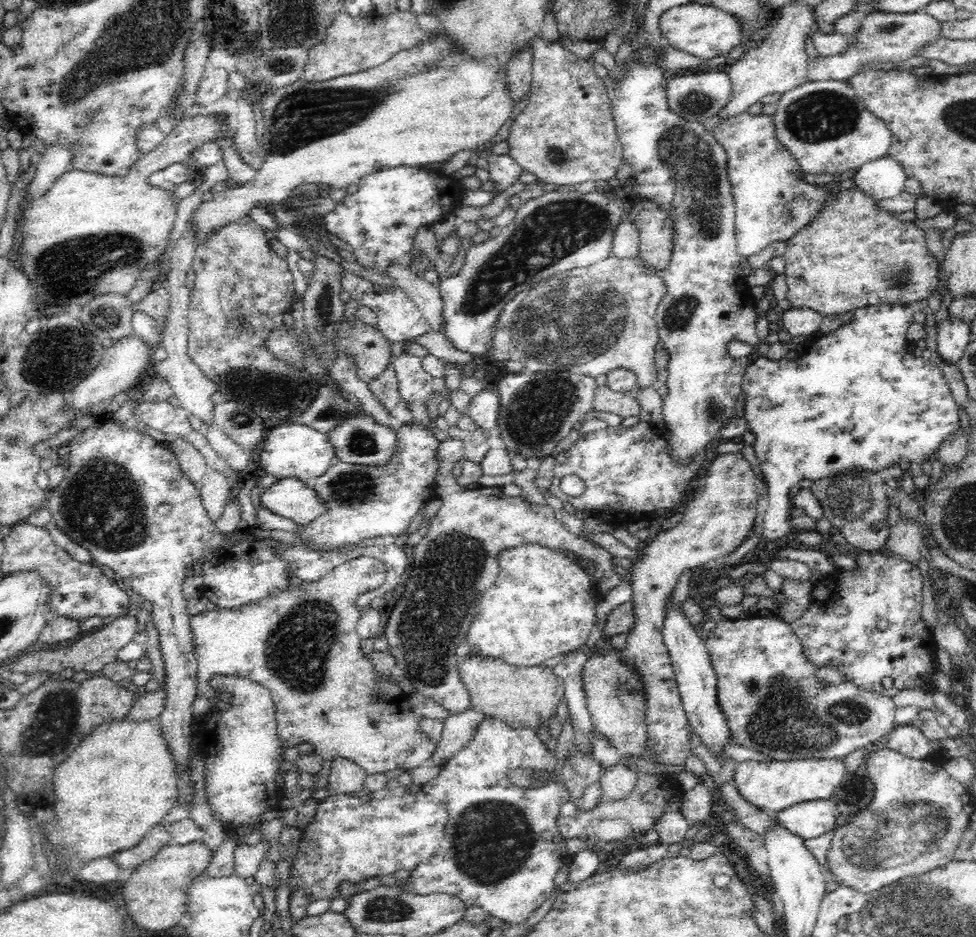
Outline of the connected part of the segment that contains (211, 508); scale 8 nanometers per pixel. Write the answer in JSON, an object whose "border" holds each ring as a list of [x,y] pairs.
{"border":[[[208,468],[207,473],[197,485],[209,521],[215,525],[230,502],[228,498],[233,484],[224,472],[217,468]]]}

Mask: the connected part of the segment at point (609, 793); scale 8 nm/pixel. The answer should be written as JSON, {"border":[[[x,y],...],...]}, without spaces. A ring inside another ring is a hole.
{"border":[[[612,764],[602,769],[599,781],[601,794],[608,799],[621,799],[635,787],[641,771],[632,770],[626,764]]]}

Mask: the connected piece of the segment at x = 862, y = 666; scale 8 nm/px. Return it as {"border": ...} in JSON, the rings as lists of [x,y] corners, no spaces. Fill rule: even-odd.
{"border":[[[845,549],[844,552],[852,556],[854,568],[837,569],[833,573],[823,576],[819,581],[813,584],[809,592],[809,602],[808,606],[806,606],[806,610],[802,612],[802,616],[796,618],[795,622],[789,622],[793,633],[798,637],[798,640],[800,640],[804,658],[814,666],[829,666],[835,668],[838,672],[841,672],[843,682],[855,684],[864,690],[878,692],[890,698],[898,696],[898,694],[904,692],[904,690],[916,690],[916,688],[922,690],[922,692],[930,692],[930,690],[934,688],[934,674],[938,672],[936,661],[934,661],[936,660],[936,650],[940,650],[940,648],[938,643],[933,640],[933,633],[929,630],[928,626],[924,624],[921,618],[924,577],[922,576],[922,572],[920,572],[920,568],[916,563],[912,563],[896,554],[894,556],[886,556],[886,554],[872,554],[872,551],[864,552],[850,549]],[[882,619],[888,621],[888,626],[886,626],[885,630],[879,630],[876,627],[877,621]],[[884,677],[892,678],[892,686],[889,688],[882,685],[882,679]]]}

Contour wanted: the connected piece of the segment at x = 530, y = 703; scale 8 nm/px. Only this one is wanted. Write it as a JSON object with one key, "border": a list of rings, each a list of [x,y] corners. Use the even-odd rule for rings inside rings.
{"border":[[[478,653],[476,656],[463,656],[457,664],[457,671],[472,708],[512,727],[528,725],[536,731],[540,726],[548,727],[550,718],[556,714],[556,708],[563,698],[563,680],[547,665],[517,667]]]}

